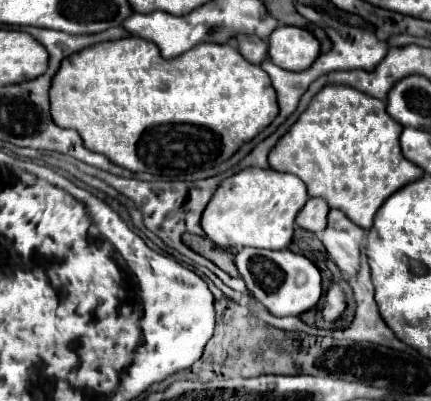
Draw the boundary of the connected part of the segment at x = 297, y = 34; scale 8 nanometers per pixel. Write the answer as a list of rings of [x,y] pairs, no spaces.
[[[276,27],[268,37],[268,57],[278,67],[302,71],[318,57],[320,45],[312,33],[300,27]]]

